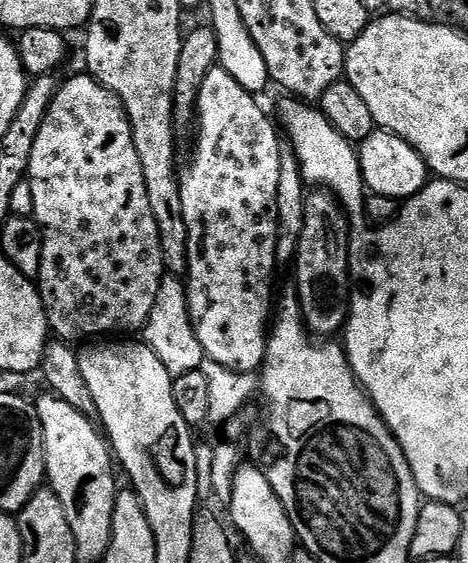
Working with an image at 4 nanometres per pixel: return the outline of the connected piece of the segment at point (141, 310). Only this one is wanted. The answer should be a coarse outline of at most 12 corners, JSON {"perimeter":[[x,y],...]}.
{"perimeter":[[63,81],[28,181],[55,339],[141,331],[167,273],[122,102]]}

